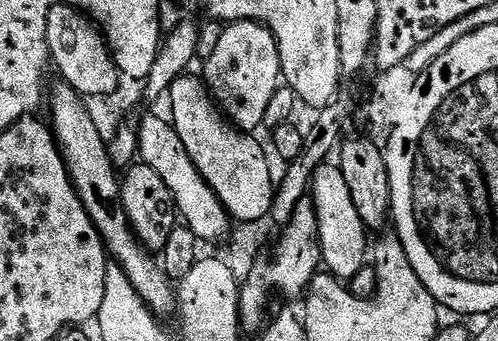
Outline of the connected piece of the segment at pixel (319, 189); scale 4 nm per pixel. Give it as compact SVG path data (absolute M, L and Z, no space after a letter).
M327 163L320 166L314 173L312 182L312 200L318 216L318 242L322 248L322 265L325 272L331 277L339 279L351 279L368 261L368 245L366 249L366 236L368 230L360 219L360 211L352 204L352 195L348 191L348 183L344 183L344 175L337 164Z

